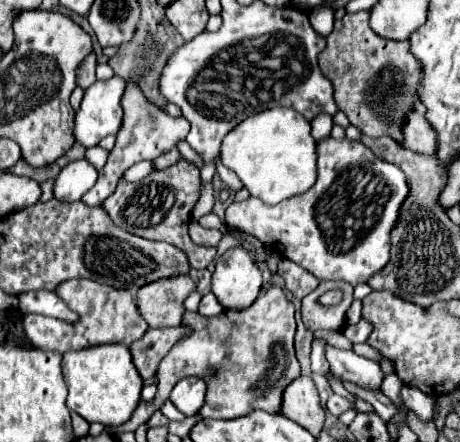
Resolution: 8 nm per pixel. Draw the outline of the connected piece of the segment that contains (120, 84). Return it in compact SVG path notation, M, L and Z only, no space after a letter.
M112 77L108 81L96 81L84 93L80 109L74 119L74 141L88 147L98 145L106 135L116 135L122 123L120 97L126 81Z

